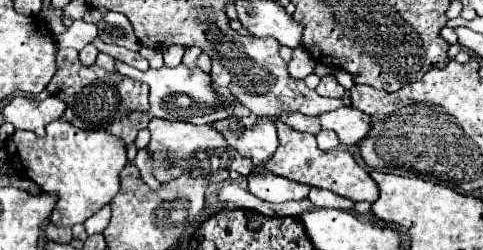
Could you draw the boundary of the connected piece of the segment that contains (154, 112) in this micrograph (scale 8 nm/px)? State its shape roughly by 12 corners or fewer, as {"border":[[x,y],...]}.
{"border":[[201,68],[115,70],[149,84],[153,118],[213,124],[235,116]]}

